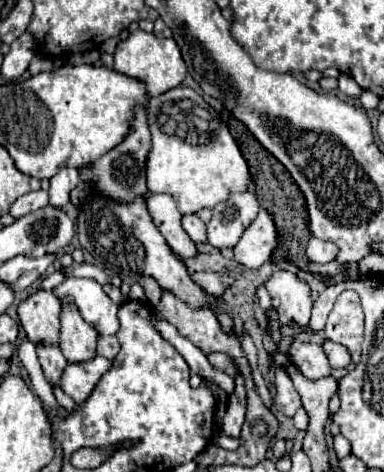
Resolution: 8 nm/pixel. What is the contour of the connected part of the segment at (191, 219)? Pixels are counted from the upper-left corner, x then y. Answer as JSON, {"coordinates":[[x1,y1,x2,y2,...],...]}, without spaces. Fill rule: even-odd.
{"coordinates":[[184,215,182,217,182,227,190,235,194,243,206,243,206,223,198,215]]}

